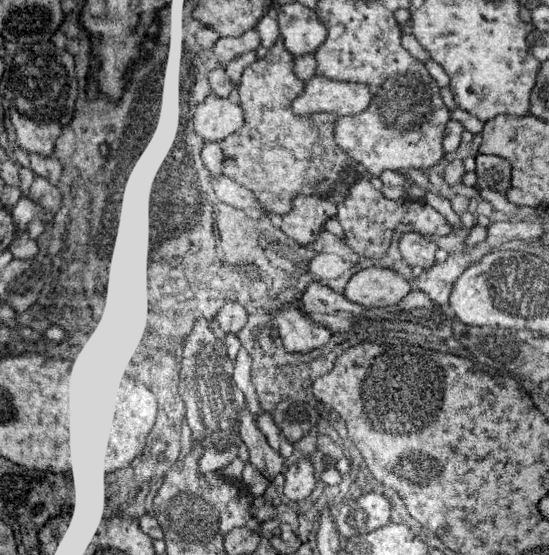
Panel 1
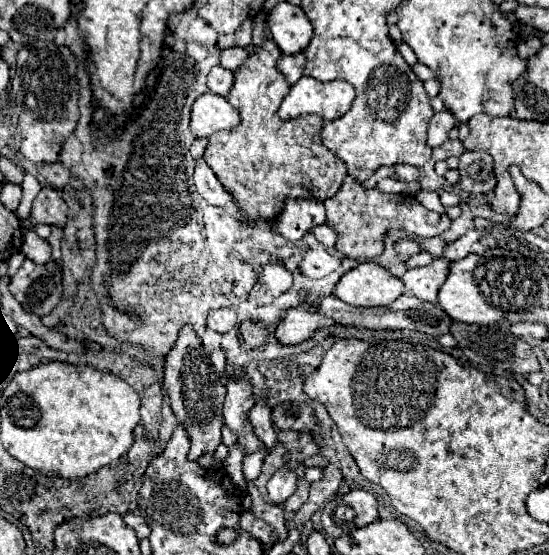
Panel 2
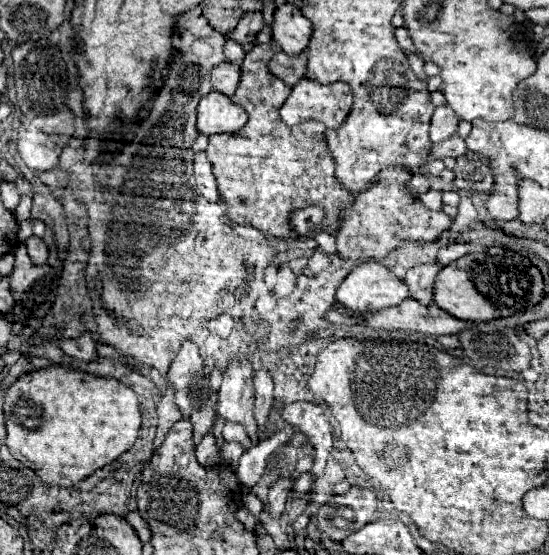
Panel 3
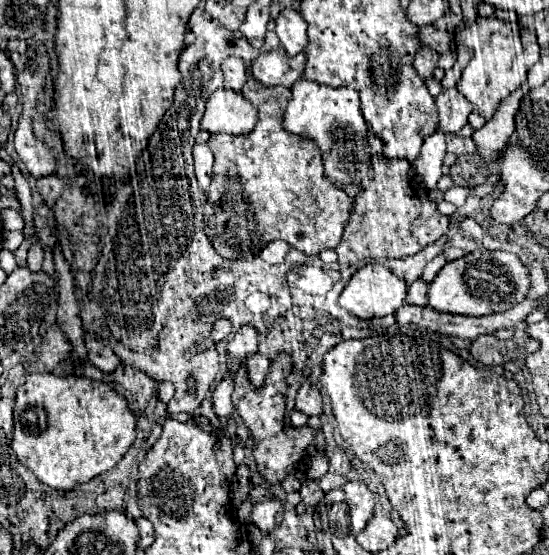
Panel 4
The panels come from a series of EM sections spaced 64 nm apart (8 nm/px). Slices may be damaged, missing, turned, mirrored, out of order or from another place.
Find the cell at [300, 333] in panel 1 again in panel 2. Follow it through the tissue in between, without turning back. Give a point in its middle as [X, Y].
[295, 326]

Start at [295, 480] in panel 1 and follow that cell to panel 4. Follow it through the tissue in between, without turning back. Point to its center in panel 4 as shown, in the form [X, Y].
[268, 516]

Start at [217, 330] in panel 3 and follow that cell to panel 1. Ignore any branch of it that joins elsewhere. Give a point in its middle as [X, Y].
[232, 317]

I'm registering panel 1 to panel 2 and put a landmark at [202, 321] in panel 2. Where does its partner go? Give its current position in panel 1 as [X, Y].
[216, 324]

